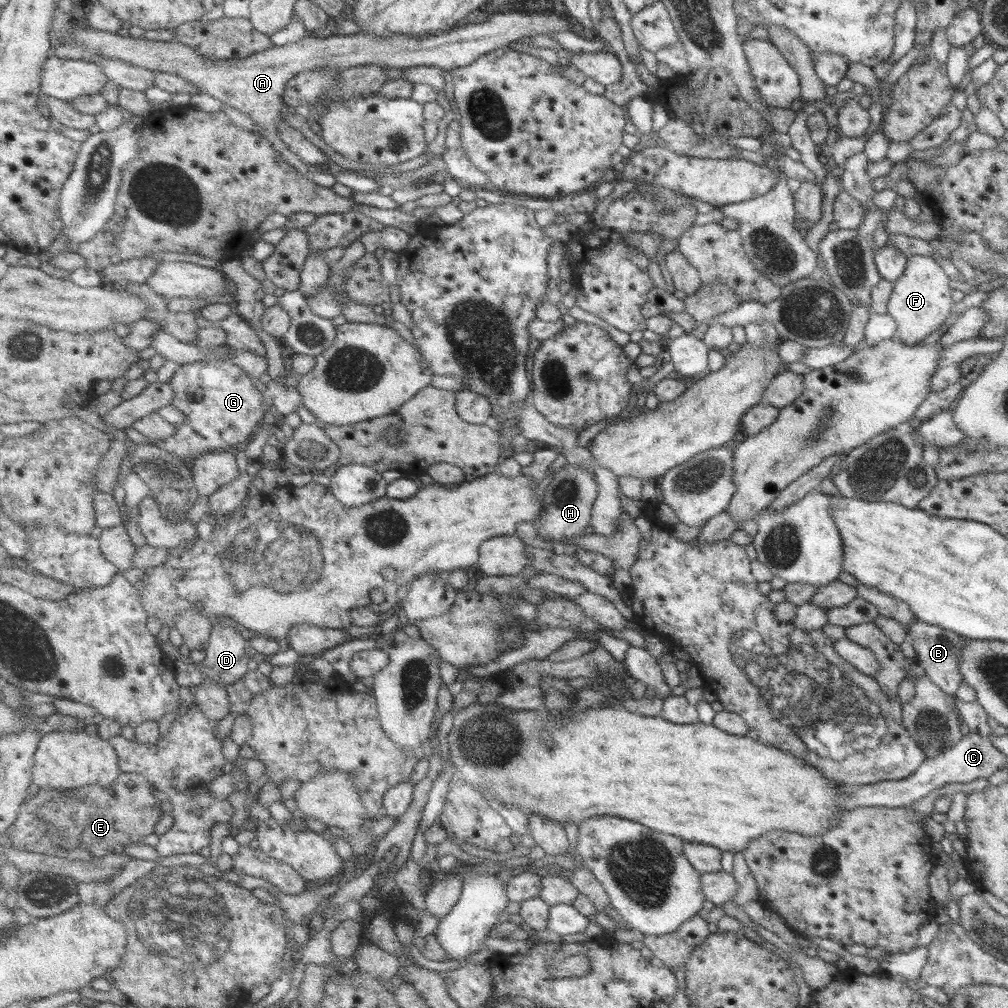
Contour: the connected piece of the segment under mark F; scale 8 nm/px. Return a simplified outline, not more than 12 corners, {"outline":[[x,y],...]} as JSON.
{"outline":[[930,256],[907,258],[887,313],[914,345],[954,306],[950,280]]}

